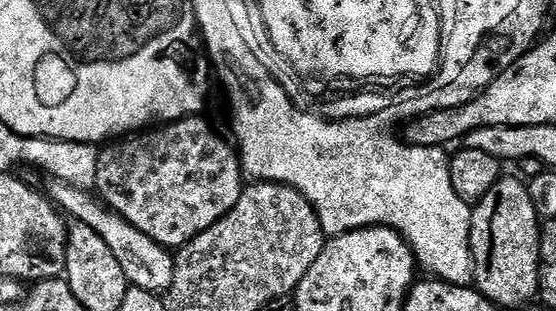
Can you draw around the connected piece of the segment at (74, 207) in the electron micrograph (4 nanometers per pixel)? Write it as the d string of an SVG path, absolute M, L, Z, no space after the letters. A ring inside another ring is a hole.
M58 181L50 185L52 187L51 191L49 190L49 198L64 216L72 215L70 218L74 222L89 225L89 229L101 233L105 245L109 245L109 249L113 252L113 257L117 257L121 269L125 269L125 277L130 286L156 293L165 293L170 289L175 272L175 255L168 248L153 241L153 237L141 233L141 229L137 229L132 223L125 221L110 207L100 202L90 190Z

